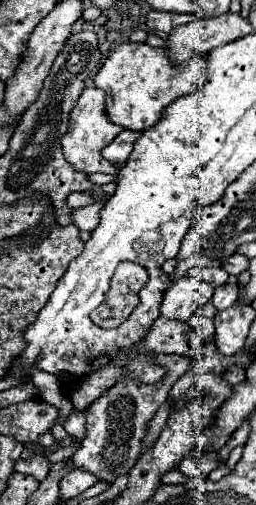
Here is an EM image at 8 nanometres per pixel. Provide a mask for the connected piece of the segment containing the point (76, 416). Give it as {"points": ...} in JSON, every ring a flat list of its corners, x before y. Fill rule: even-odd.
{"points":[[76,408,68,414,66,422,64,422,64,430,70,434,70,436,76,436,78,442,82,440,82,436,86,434,86,422,84,422,84,412,76,412]]}

